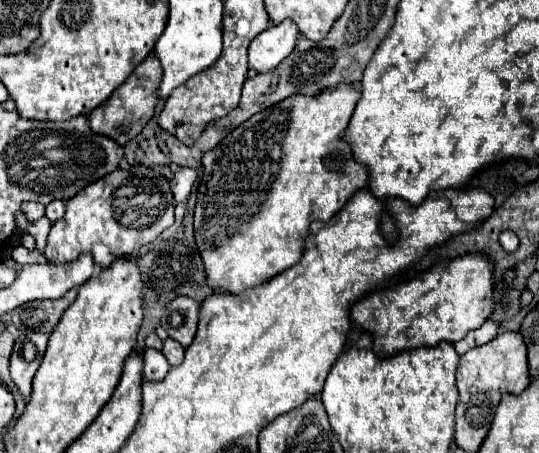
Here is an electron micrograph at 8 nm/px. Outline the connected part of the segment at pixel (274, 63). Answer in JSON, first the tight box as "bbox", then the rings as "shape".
{"bbox":[248,19,298,73],"shape":[[[284,19],[278,25],[268,27],[248,47],[248,63],[256,73],[270,73],[276,69],[282,59],[286,59],[298,39],[298,27],[294,21]]]}

